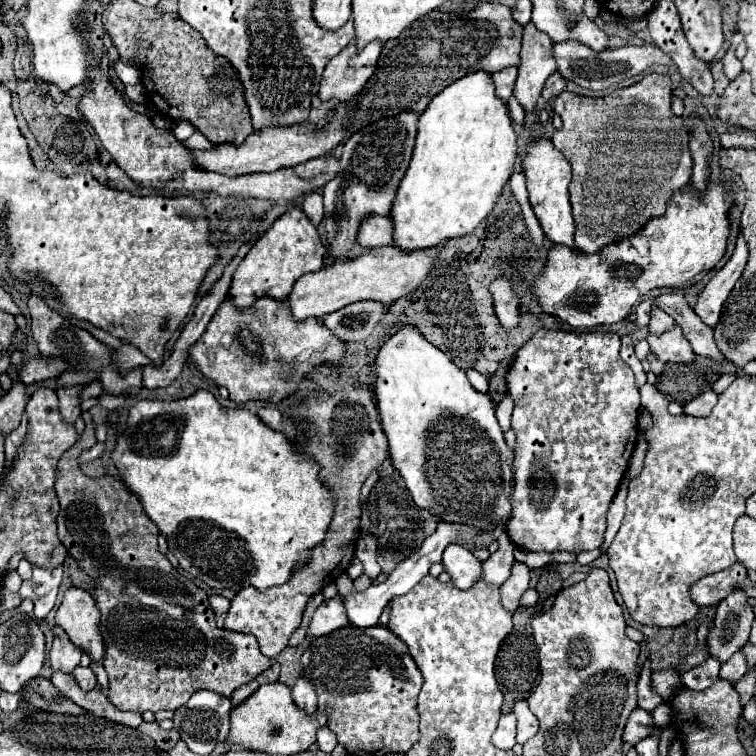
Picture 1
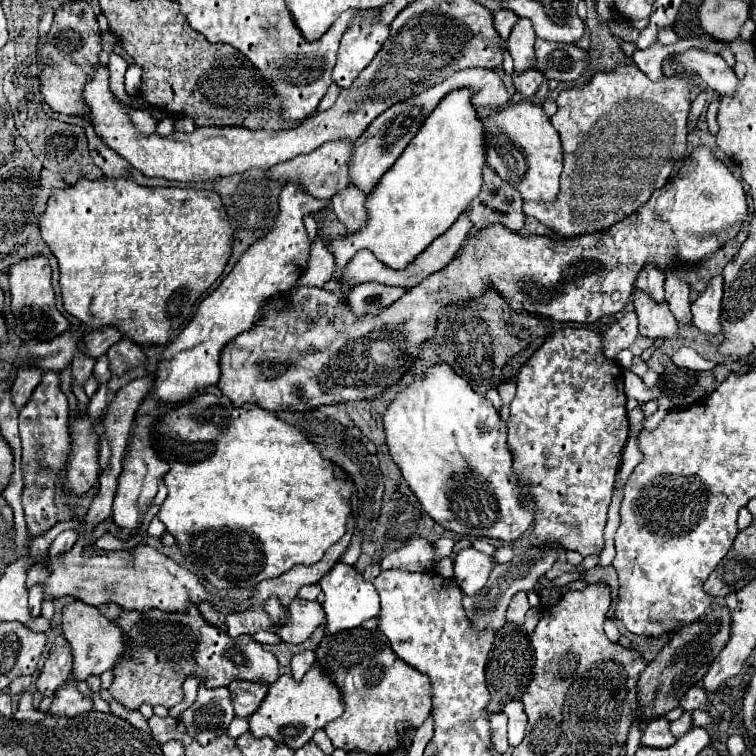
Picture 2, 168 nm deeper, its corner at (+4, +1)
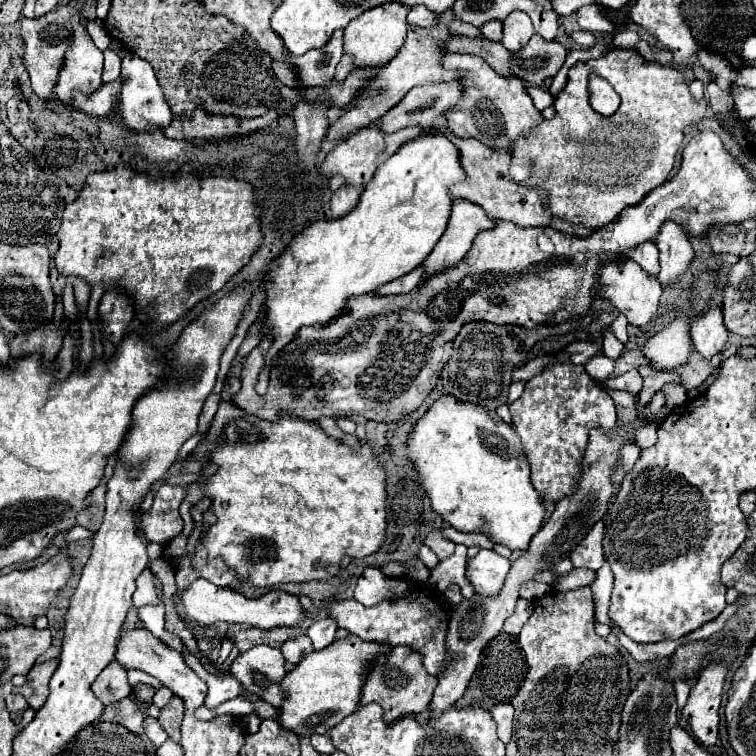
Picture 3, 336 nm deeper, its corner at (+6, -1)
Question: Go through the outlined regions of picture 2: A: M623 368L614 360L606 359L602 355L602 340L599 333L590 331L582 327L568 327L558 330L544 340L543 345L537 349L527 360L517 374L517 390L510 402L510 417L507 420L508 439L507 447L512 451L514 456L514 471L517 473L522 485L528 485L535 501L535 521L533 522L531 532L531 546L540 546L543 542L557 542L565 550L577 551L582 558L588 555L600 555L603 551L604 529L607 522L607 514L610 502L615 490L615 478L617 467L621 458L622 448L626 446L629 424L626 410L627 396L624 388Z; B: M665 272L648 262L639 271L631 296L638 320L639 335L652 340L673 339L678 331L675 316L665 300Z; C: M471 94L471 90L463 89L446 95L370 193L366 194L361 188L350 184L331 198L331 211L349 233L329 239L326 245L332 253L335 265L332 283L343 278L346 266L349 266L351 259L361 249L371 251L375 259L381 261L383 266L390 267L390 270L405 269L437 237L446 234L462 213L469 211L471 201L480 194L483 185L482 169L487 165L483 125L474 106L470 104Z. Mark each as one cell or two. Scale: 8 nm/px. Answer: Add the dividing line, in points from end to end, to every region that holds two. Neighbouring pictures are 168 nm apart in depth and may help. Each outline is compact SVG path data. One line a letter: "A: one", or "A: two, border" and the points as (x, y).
A: one
B: two, border (635, 288), (647, 292), (658, 301), (664, 300)
C: two, border (367, 194), (364, 199), (365, 221), (358, 230), (348, 232)

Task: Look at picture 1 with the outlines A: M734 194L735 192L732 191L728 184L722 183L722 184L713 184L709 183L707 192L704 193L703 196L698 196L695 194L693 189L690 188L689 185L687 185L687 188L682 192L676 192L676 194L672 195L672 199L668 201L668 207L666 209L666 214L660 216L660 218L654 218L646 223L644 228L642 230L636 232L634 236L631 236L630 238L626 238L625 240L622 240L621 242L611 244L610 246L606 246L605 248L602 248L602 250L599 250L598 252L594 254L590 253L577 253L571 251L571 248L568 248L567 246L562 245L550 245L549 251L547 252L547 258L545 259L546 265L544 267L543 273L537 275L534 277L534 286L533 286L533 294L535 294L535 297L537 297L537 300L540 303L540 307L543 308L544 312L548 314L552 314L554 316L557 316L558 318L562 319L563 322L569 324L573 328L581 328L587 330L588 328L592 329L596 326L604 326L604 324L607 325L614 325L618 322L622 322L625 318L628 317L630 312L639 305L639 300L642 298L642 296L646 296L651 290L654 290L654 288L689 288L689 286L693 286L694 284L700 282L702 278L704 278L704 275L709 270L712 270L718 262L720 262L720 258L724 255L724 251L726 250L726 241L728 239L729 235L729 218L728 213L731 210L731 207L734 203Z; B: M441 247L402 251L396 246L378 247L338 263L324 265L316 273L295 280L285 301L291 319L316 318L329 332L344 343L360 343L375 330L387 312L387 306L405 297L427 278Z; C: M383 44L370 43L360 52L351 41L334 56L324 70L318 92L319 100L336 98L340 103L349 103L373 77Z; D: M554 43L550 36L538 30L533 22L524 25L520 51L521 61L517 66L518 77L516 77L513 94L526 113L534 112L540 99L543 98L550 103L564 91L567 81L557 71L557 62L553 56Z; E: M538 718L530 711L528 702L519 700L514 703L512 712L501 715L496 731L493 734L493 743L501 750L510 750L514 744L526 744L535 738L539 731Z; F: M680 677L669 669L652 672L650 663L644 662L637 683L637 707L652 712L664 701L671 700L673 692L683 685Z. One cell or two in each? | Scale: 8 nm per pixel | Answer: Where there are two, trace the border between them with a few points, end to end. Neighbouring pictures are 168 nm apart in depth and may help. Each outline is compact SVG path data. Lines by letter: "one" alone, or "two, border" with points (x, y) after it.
A: one
B: two, border (386, 307), (381, 302), (362, 299), (348, 303), (320, 319)
C: one
D: two, border (556, 71), (544, 82), (540, 94), (542, 97)
E: two, border (511, 712), (516, 718), (515, 740), (517, 742)
F: two, border (653, 672), (650, 675), (651, 684), (665, 700)

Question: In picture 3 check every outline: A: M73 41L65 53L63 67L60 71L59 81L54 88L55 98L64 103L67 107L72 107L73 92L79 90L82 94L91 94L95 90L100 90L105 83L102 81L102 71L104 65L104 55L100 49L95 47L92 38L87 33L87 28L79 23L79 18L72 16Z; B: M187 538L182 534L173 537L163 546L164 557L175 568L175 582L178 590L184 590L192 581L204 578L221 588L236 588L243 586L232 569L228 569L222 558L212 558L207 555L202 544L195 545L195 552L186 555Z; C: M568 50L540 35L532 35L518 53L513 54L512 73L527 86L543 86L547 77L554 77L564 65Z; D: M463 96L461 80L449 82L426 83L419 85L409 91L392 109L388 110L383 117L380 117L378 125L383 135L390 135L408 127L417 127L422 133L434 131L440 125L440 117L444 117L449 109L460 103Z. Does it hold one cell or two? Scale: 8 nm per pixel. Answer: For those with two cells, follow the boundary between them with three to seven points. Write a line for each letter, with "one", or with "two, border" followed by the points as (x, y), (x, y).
A: one
B: one
C: one
D: one

